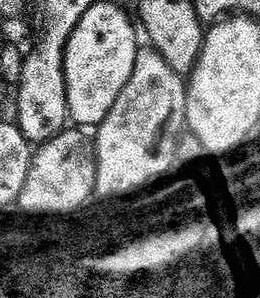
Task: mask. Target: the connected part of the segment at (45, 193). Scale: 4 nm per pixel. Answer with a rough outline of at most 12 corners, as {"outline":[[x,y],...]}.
{"outline":[[66,127],[34,152],[22,214],[85,200],[95,149]]}

